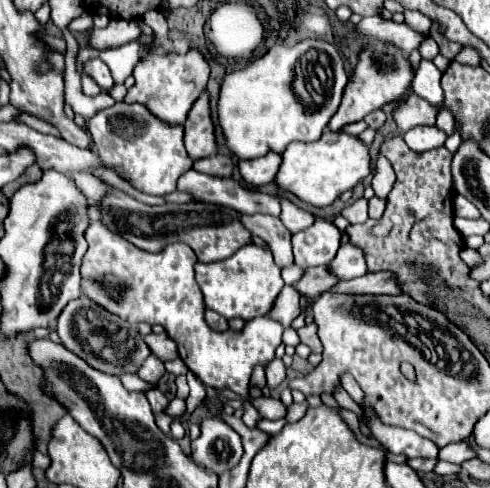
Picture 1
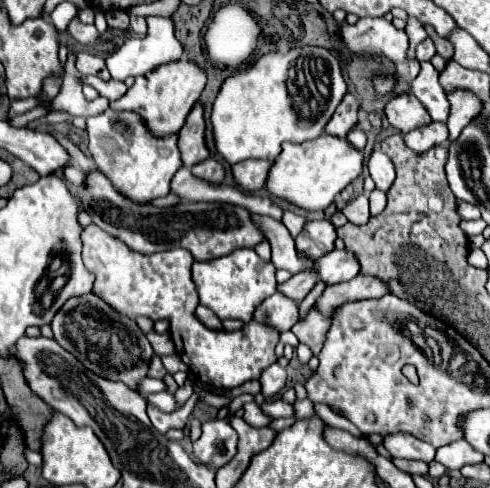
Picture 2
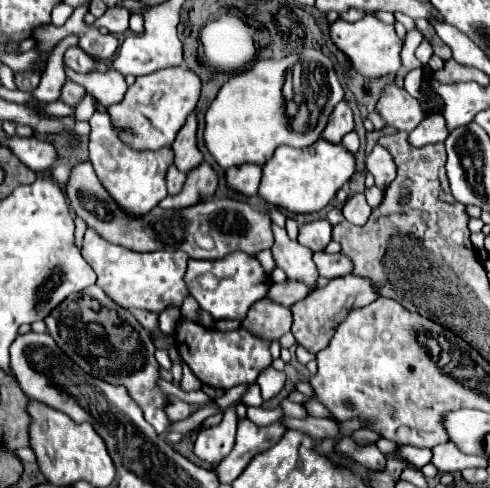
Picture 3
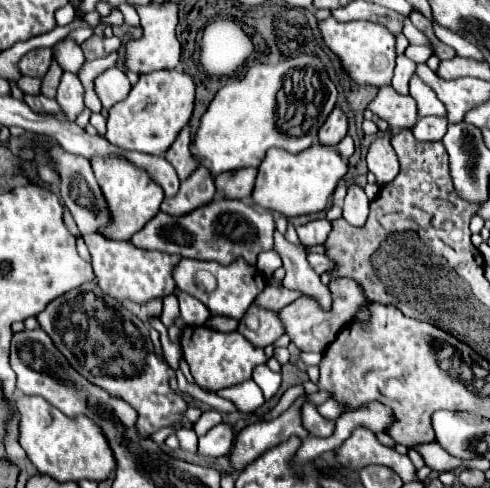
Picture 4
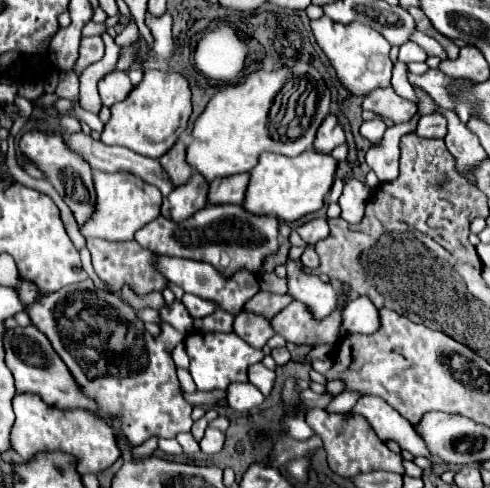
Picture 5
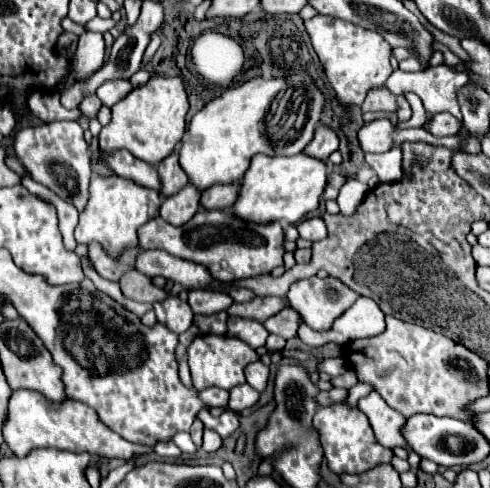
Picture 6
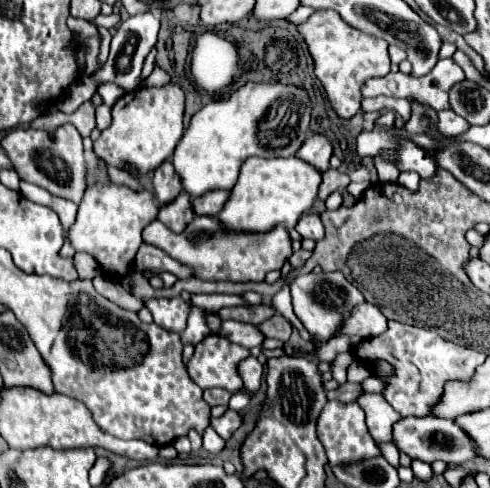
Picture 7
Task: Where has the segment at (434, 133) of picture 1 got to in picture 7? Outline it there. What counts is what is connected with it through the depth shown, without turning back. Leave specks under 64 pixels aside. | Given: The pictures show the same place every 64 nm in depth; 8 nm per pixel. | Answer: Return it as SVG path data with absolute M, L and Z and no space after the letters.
M444 110L444 112L440 112L438 128L440 128L440 132L442 132L442 134L460 136L460 134L464 134L464 132L470 128L470 124L468 124L464 118L456 116L452 110Z

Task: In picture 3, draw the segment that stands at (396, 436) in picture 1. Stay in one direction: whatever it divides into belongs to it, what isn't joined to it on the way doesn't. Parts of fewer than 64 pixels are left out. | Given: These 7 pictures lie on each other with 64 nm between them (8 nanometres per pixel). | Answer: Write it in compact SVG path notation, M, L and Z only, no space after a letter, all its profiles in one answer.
M404 445L398 446L396 454L410 461L418 468L428 464L432 457L432 452L429 448L416 448L414 446Z

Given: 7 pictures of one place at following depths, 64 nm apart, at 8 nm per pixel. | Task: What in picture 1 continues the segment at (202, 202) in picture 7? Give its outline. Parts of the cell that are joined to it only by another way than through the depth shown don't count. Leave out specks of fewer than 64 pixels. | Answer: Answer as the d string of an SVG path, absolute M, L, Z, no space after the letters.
M266 154L262 158L254 158L254 160L242 160L238 162L238 170L242 180L252 186L252 188L260 188L264 184L270 184L274 180L274 174L280 166L280 154Z

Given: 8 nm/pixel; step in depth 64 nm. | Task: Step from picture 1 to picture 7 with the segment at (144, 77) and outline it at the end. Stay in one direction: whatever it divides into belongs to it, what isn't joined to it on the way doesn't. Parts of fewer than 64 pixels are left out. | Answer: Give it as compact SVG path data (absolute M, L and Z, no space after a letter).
M176 84L162 88L136 88L124 94L112 106L112 124L102 130L94 142L94 154L108 166L118 168L120 164L132 164L136 172L152 172L164 160L168 160L182 136L182 114L184 114L184 92Z

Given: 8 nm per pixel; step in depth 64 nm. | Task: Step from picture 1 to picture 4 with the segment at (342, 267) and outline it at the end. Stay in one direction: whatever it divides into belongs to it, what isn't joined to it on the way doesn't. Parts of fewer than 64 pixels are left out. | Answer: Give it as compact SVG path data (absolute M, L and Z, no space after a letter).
M308 254L308 262L312 264L312 268L318 272L318 274L324 274L332 264L330 260L324 256L324 254Z

